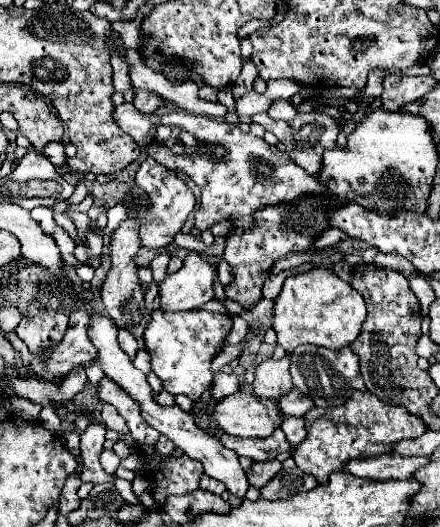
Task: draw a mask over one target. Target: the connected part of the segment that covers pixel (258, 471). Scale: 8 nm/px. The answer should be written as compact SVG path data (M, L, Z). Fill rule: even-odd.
M277 459L273 461L255 461L249 469L247 469L247 479L249 479L249 485L261 489L269 479L273 479L281 469L281 463Z

